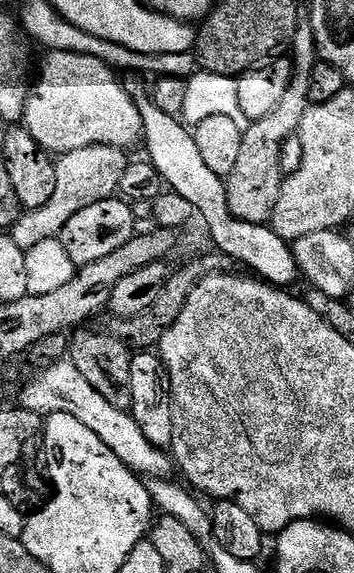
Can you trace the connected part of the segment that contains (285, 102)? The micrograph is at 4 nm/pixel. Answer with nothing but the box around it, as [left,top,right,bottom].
[225,17,317,224]

